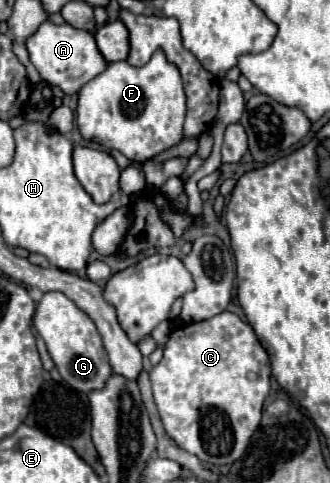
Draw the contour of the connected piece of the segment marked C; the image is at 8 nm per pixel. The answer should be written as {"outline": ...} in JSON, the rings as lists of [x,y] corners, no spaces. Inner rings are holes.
{"outline":[[[223,311],[203,323],[175,327],[163,359],[149,373],[153,397],[169,437],[211,465],[237,461],[259,427],[271,365],[249,323]]]}

